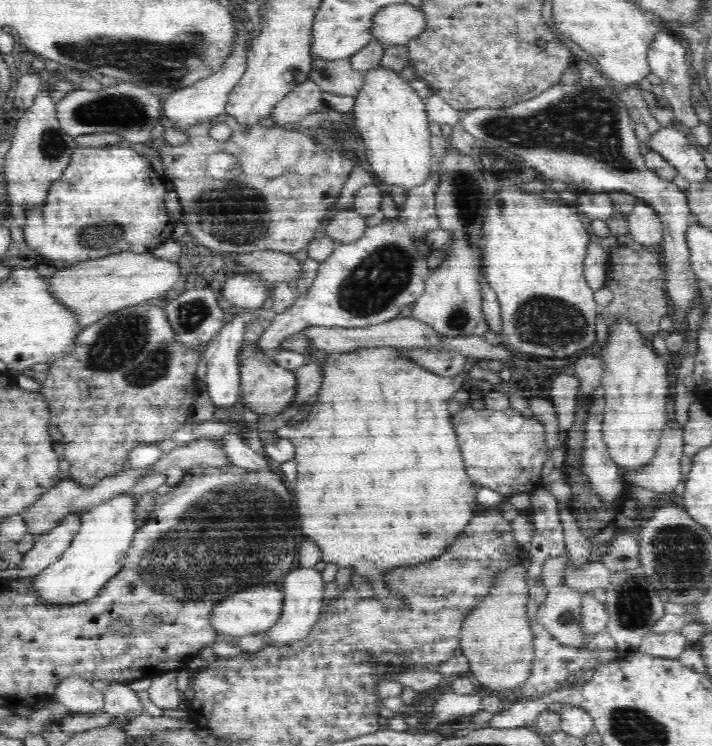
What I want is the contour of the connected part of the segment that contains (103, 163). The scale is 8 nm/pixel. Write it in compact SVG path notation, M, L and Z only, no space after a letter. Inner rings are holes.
M79 146L72 155L71 161L68 163L63 175L50 187L47 203L41 209L26 210L26 224L23 228L25 234L24 244L36 250L39 254L44 254L52 260L62 260L64 262L72 262L72 265L89 260L98 259L109 256L110 254L134 252L134 254L144 254L144 252L152 252L160 242L166 242L168 238L172 238L174 226L172 226L172 218L167 208L164 208L164 196L166 196L166 188L162 184L162 180L156 176L156 172L152 170L152 166L148 164L151 158L142 158L142 155L136 150L128 146Z

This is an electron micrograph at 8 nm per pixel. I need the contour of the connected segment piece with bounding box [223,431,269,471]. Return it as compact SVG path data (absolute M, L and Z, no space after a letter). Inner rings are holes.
M234 431L230 435L226 435L224 448L230 457L230 460L240 468L257 471L268 469L268 458L266 454L260 454L248 445L248 441L243 434Z

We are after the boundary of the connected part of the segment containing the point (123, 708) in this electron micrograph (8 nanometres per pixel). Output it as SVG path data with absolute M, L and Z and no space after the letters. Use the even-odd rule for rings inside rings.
M110 680L102 693L104 697L102 710L113 717L142 707L137 692L130 688L126 680Z

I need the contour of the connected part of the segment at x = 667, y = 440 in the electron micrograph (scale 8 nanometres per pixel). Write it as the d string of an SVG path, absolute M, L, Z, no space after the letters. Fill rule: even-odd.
M676 419L666 420L659 443L655 457L647 469L637 475L624 475L624 479L632 485L655 490L660 495L664 492L679 492L683 484L680 458L684 449L683 429Z

